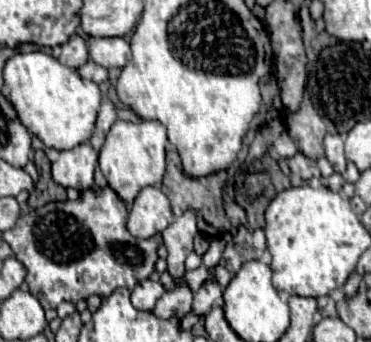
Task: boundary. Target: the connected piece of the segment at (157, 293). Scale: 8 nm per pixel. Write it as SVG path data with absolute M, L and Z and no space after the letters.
M144 280L138 282L136 288L132 290L132 304L138 310L152 310L154 304L158 302L158 298L164 294L164 286L160 282L152 282L152 280Z

